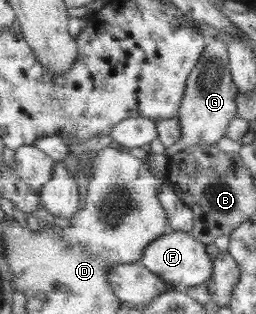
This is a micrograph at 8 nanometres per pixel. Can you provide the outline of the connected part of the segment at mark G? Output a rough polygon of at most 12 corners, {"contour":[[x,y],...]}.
{"contour":[[215,37],[189,76],[175,155],[215,145],[238,117],[229,40]]}

